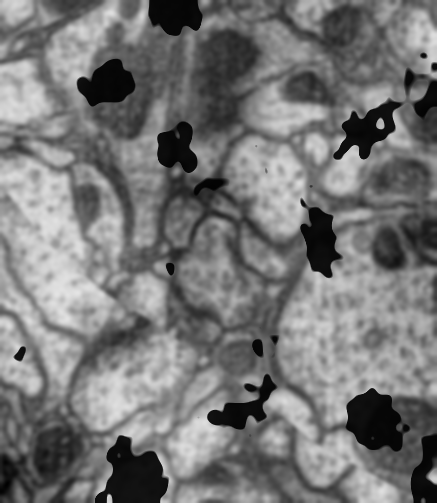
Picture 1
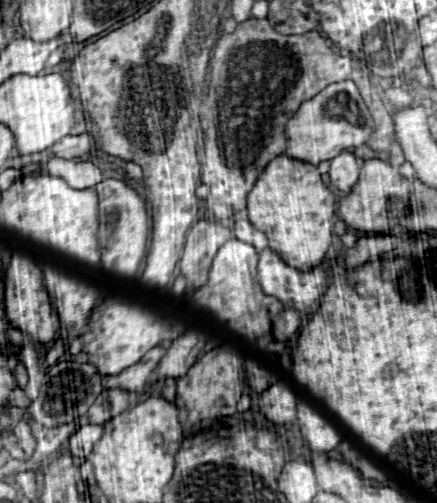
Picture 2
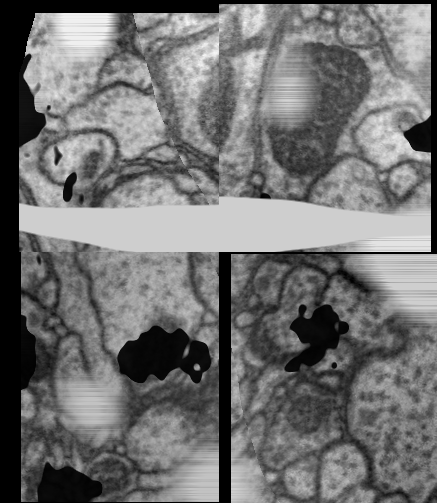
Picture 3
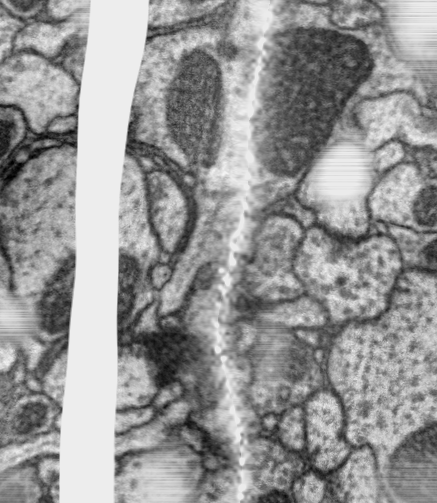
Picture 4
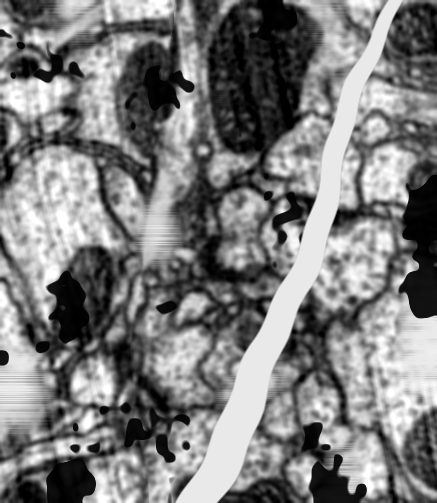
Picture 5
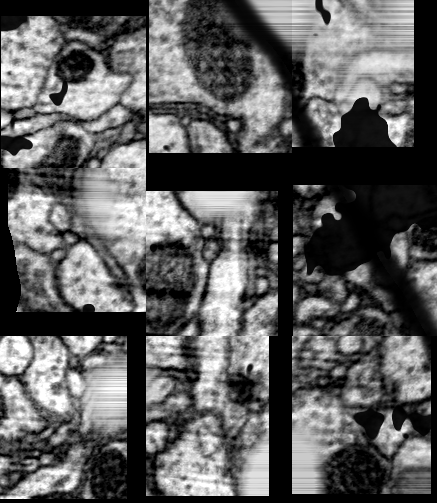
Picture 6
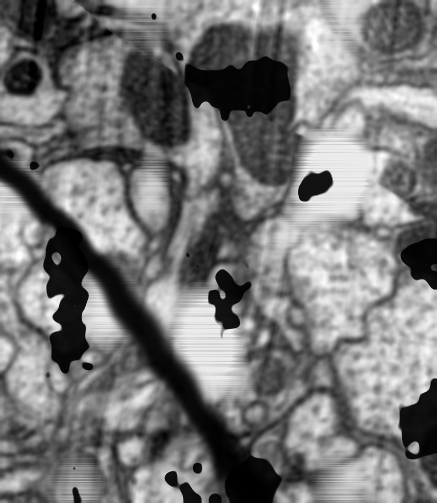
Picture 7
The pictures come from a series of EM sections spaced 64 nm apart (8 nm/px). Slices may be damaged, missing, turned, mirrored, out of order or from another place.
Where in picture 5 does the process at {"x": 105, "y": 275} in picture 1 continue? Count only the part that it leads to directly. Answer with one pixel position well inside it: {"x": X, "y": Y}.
{"x": 132, "y": 266}

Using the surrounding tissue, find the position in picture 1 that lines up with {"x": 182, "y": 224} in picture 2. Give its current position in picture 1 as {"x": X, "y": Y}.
{"x": 158, "y": 203}

